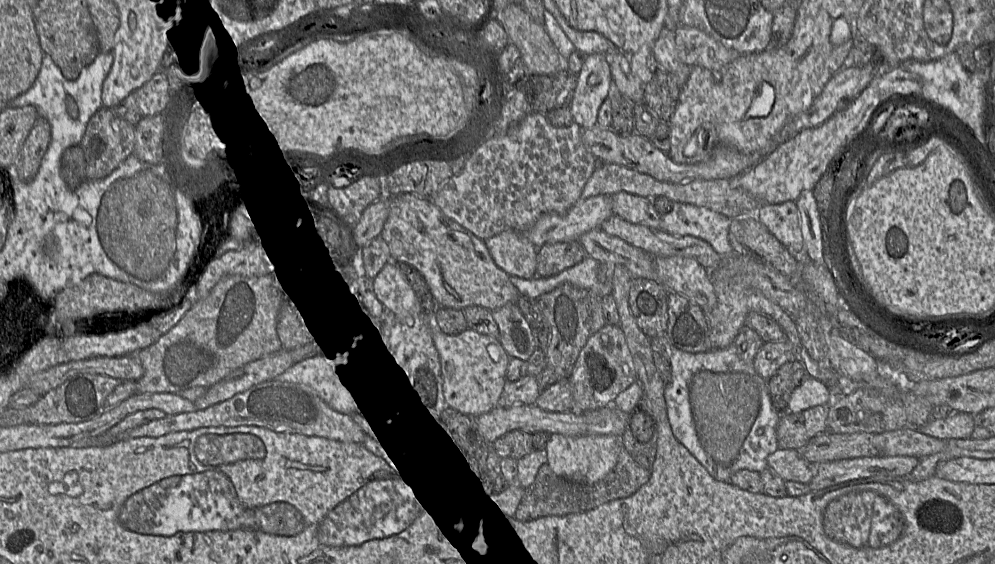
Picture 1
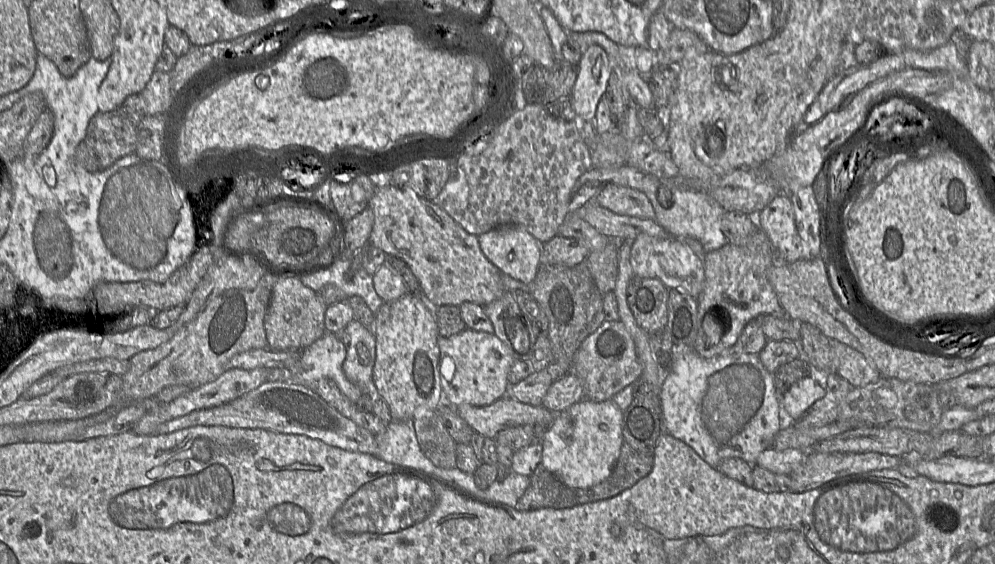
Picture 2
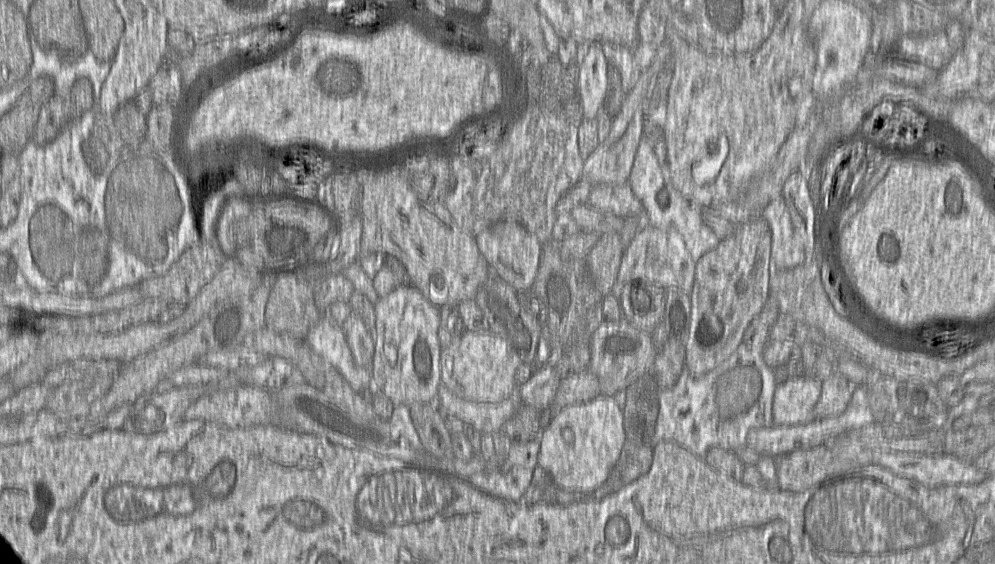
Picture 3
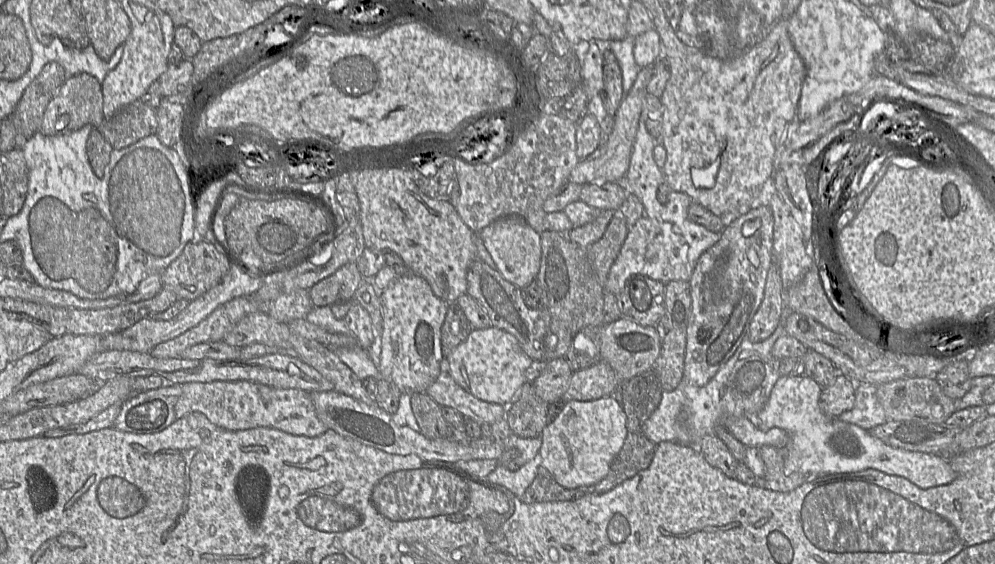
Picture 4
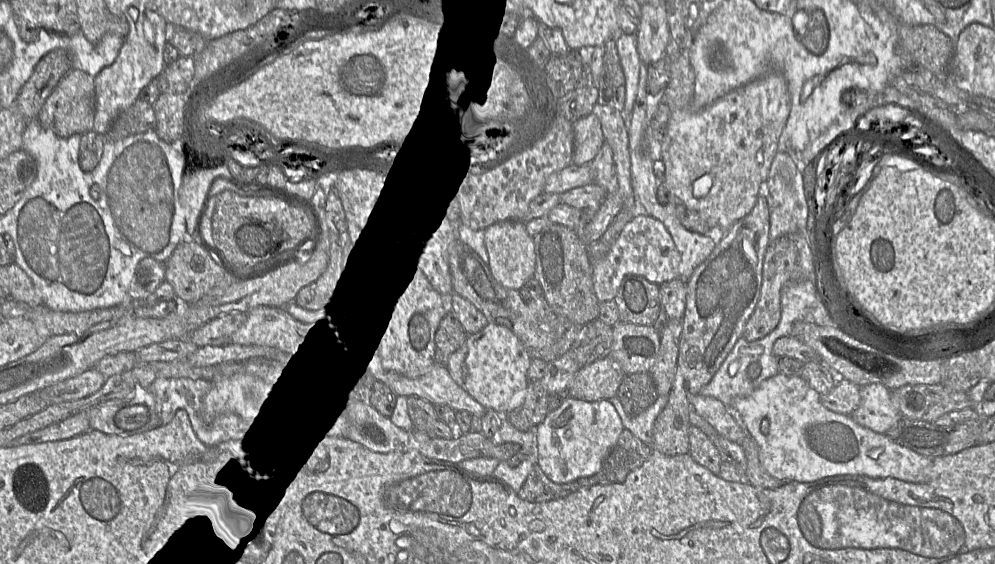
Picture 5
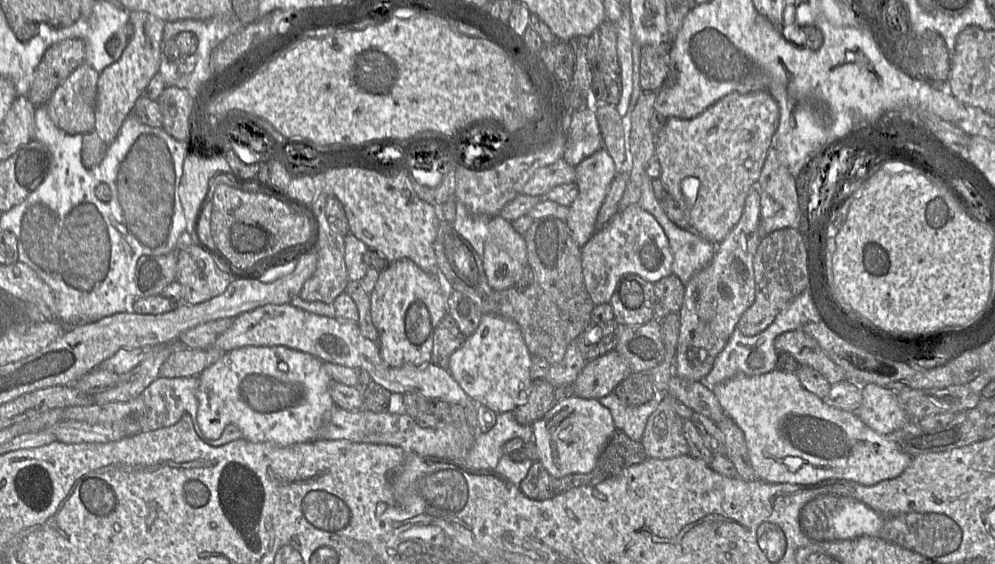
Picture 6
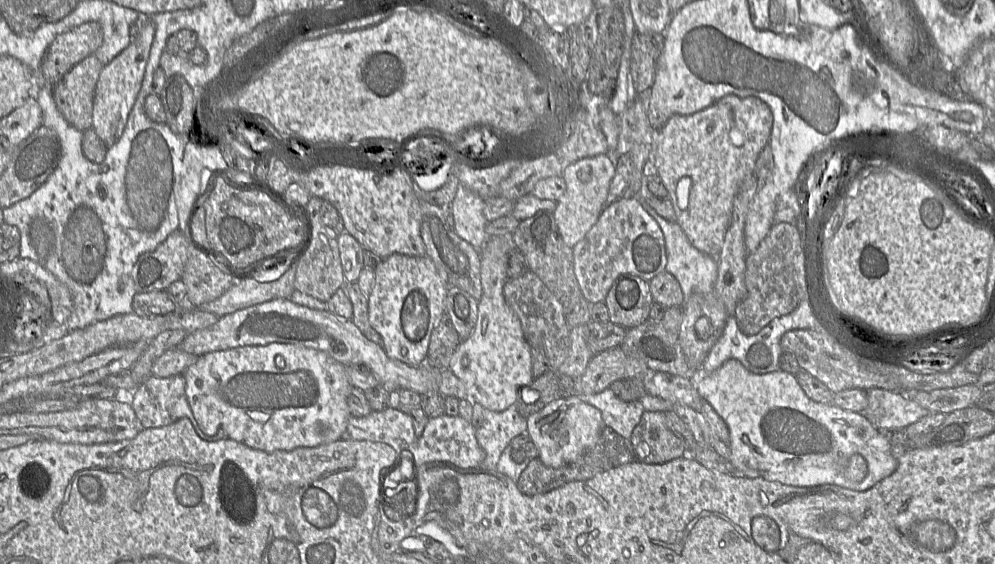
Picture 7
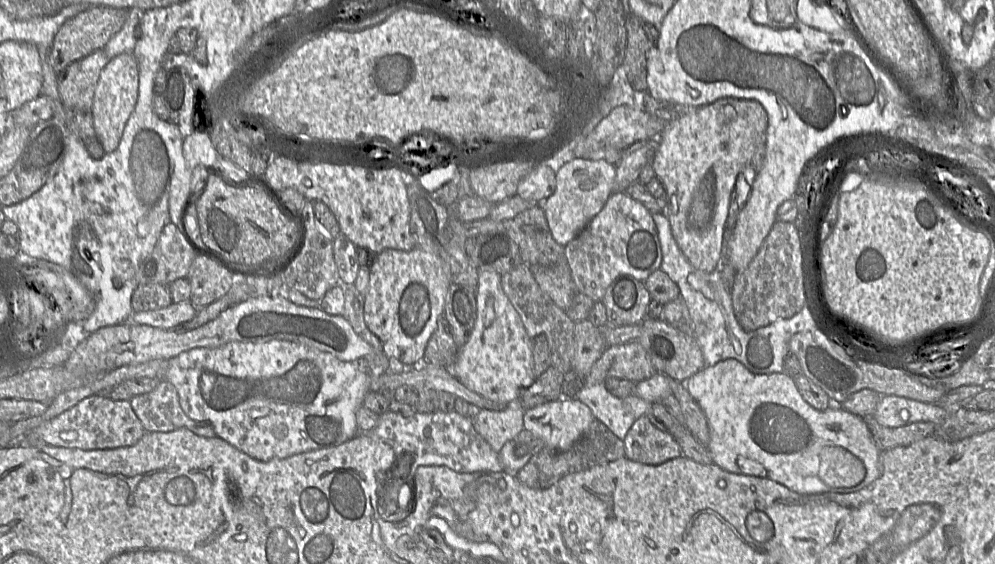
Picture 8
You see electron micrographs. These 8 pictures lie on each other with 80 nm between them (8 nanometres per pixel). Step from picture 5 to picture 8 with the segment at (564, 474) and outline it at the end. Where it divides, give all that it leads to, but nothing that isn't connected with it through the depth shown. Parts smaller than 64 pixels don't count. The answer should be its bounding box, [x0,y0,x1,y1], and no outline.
[524,398,595,451]

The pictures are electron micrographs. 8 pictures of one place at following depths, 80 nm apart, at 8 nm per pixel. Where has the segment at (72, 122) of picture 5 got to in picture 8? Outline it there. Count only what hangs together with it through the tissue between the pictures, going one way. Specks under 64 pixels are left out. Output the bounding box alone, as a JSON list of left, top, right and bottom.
[58,50,110,112]

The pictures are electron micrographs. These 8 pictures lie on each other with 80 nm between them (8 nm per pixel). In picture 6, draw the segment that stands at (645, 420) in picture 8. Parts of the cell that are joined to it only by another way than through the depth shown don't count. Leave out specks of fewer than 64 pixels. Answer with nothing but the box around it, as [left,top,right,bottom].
[640,394,689,459]

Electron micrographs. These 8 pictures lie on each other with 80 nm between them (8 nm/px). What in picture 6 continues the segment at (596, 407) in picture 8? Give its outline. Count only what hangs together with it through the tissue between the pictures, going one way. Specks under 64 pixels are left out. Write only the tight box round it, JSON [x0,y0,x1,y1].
[598,392,662,442]

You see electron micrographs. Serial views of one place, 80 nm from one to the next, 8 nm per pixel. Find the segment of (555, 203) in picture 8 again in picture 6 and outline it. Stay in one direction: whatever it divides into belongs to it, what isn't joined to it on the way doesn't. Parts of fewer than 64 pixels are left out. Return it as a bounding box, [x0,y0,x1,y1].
[565,147,616,248]

